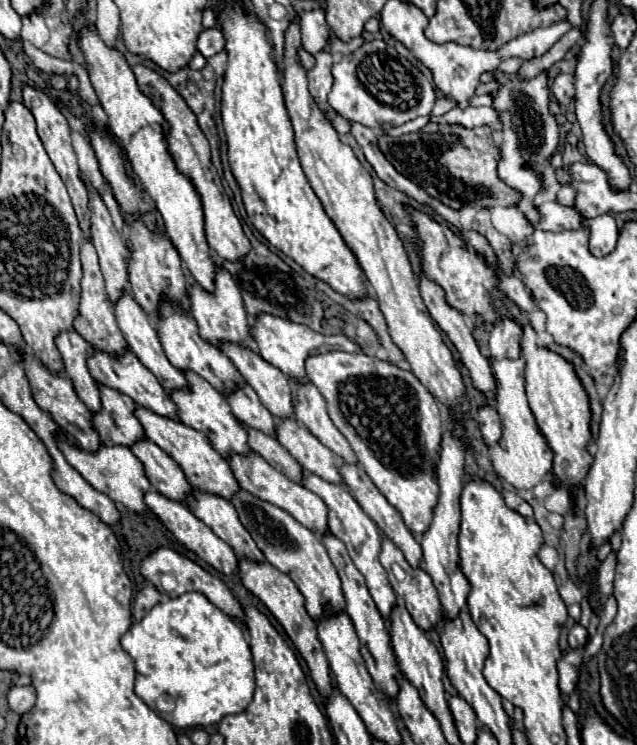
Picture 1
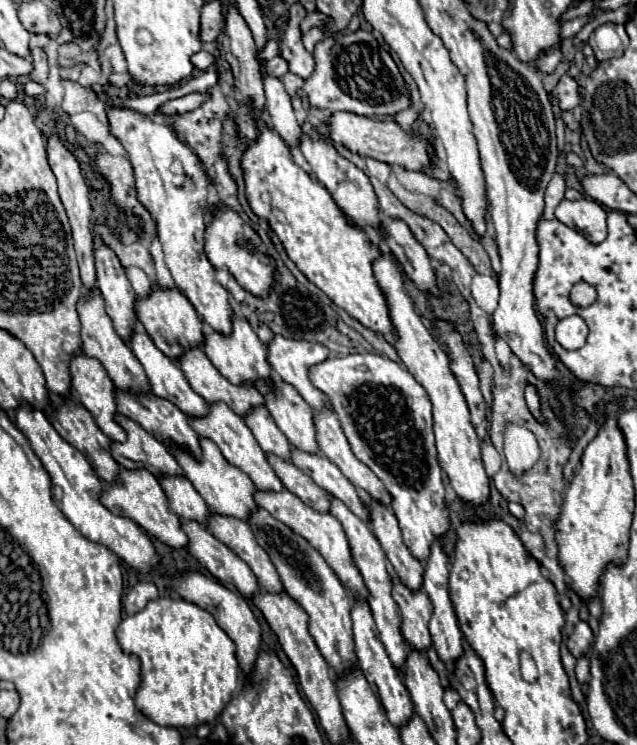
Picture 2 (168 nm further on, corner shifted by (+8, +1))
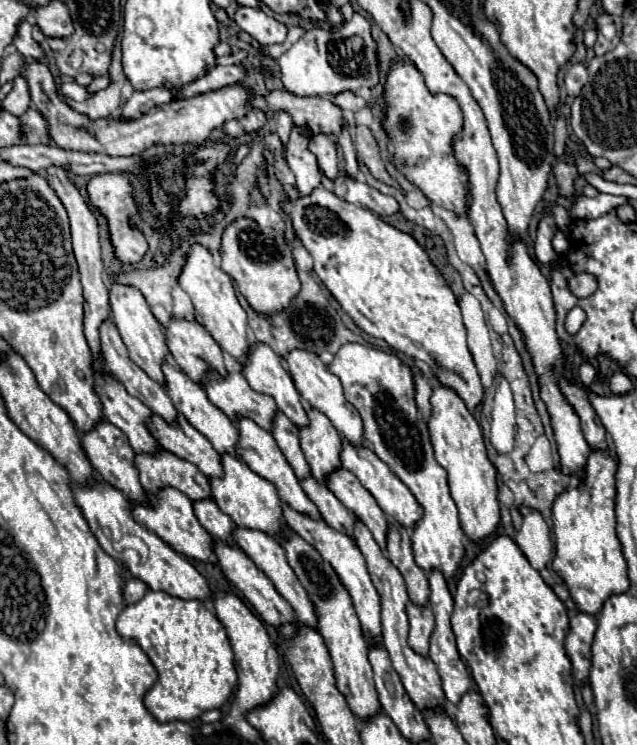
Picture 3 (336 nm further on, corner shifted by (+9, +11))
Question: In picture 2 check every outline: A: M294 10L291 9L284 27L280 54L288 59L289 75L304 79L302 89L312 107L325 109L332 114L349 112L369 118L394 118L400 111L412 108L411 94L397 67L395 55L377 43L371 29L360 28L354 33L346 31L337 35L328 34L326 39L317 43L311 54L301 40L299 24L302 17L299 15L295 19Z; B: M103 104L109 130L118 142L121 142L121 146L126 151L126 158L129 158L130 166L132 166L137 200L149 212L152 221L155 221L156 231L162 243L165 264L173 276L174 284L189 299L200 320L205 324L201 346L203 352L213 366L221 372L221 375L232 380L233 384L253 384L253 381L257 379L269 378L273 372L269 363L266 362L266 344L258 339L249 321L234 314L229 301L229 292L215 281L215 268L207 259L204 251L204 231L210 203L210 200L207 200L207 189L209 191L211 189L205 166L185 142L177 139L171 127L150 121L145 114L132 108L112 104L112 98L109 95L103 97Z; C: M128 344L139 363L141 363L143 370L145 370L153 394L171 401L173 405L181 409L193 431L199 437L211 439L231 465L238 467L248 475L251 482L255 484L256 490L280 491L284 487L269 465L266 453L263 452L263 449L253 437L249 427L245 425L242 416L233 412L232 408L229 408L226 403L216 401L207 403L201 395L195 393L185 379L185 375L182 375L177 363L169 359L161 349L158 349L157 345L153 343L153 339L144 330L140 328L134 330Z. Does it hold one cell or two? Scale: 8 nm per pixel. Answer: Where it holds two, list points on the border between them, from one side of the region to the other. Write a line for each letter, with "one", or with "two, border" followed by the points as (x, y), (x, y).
A: two, border (312, 54), (314, 69), (304, 80)
B: two, border (233, 314), (229, 317), (231, 324), (229, 331), (224, 332), (213, 328), (205, 329)
C: two, border (208, 403), (205, 412), (200, 415), (189, 415), (187, 417)

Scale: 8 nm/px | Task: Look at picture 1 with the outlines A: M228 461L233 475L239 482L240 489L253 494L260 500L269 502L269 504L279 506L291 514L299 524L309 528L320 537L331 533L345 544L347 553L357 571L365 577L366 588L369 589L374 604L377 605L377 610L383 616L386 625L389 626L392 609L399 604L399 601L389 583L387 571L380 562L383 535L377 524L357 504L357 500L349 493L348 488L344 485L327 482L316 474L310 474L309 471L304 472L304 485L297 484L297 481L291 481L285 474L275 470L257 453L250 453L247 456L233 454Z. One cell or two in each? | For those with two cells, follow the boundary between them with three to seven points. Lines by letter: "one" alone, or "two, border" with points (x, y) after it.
A: two, border (303, 485), (316, 493), (326, 505), (328, 510), (327, 523), (330, 532)

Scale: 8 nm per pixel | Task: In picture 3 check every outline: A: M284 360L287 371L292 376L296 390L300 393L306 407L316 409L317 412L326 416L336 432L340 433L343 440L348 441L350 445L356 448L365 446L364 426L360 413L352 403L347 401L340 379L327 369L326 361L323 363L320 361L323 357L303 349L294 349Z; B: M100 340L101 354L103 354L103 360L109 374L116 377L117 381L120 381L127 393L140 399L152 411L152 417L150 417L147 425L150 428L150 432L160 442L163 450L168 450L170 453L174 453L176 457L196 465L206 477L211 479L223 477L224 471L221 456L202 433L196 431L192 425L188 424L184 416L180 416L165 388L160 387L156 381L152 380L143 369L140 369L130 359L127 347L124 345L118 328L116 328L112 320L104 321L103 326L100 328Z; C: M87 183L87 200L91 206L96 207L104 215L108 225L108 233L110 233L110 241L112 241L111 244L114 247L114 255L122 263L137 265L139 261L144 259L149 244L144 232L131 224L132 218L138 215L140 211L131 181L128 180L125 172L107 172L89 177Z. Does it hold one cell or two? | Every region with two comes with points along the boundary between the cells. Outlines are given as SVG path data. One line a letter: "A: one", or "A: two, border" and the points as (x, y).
A: one
B: two, border (178, 413), (175, 421), (169, 423), (161, 416), (152, 414)
C: one

